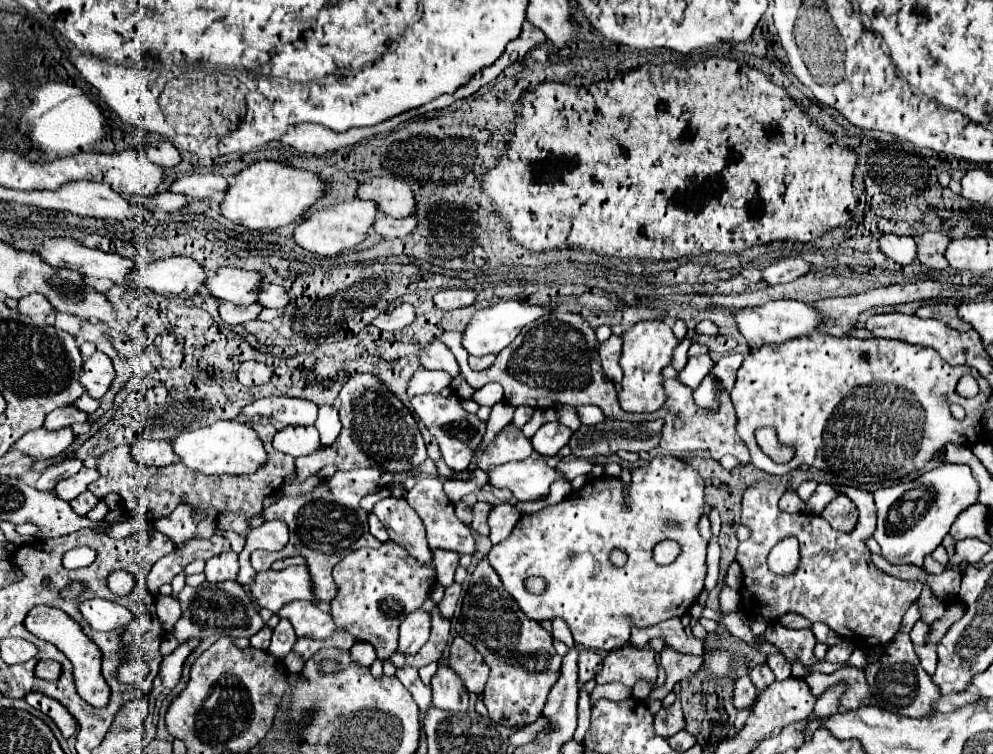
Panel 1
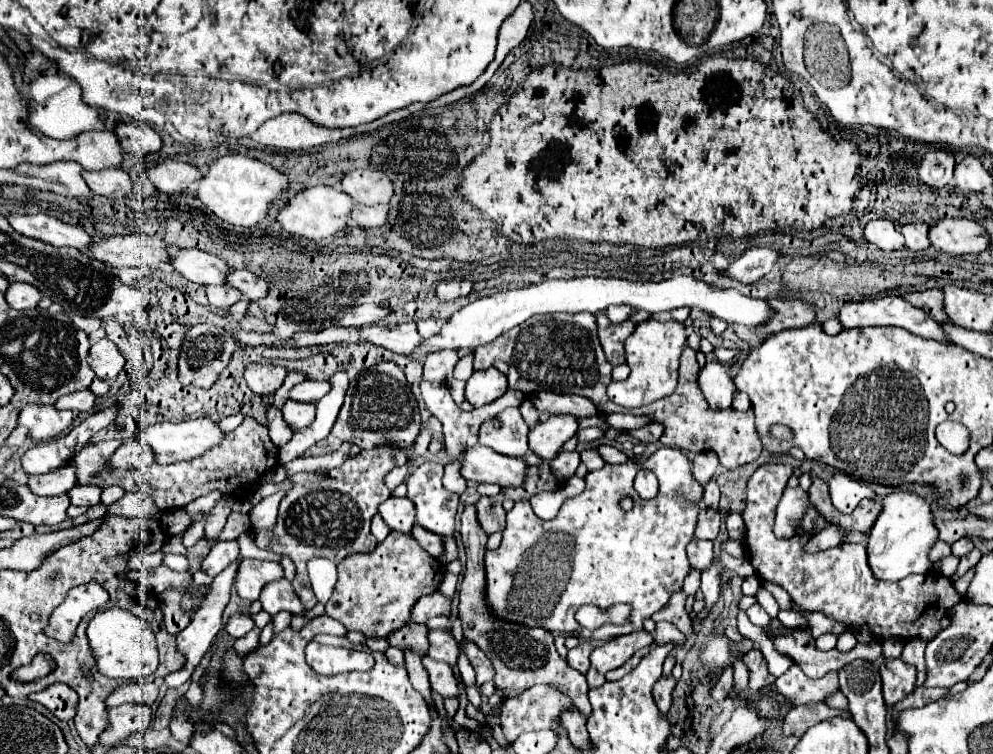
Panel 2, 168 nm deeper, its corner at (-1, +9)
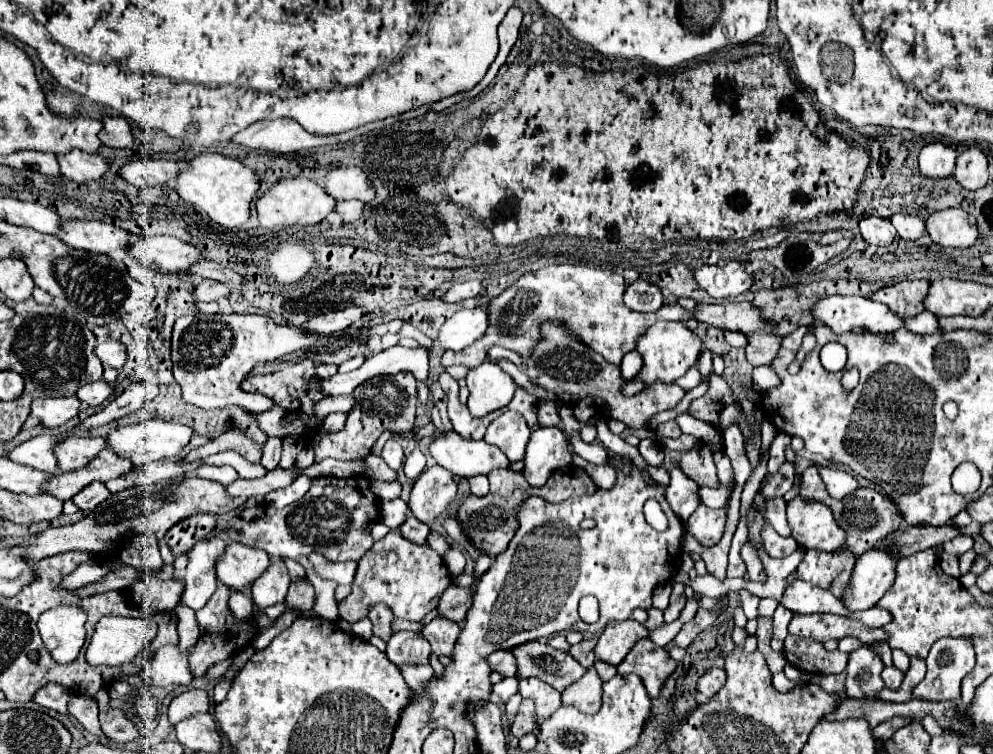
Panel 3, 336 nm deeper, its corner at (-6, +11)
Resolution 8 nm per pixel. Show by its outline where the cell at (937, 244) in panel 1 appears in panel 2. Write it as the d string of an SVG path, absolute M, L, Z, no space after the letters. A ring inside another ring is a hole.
M923 222L901 226L901 234L905 236L905 246L911 248L911 250L925 250L925 248L929 248L931 242L927 240L927 232L929 232L929 226L923 224Z

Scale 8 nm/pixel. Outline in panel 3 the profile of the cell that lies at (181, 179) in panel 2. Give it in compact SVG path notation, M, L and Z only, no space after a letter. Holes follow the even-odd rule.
M148 158L148 160L136 160L126 164L120 170L122 178L130 184L144 188L144 186L166 186L170 180L174 180L180 170L178 164L166 158Z

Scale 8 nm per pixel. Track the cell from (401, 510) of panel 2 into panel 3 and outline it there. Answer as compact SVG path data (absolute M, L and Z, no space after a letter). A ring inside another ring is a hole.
M402 498L380 504L380 522L384 522L388 528L400 528L408 516L410 506Z

